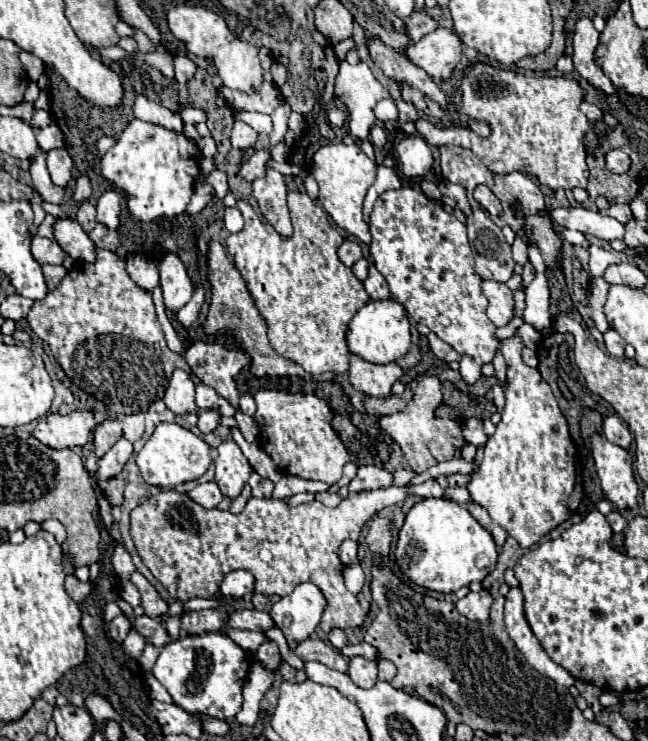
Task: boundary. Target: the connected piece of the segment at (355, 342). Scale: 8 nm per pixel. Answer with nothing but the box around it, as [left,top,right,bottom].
[347,299,411,363]

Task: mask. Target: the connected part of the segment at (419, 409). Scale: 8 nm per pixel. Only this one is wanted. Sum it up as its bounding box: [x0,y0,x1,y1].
[377,377,465,473]

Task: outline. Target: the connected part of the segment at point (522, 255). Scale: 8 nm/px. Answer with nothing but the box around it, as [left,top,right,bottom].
[513,237,527,265]

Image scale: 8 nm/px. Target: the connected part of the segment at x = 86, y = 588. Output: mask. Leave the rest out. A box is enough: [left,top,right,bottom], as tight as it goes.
[65,575,91,603]

